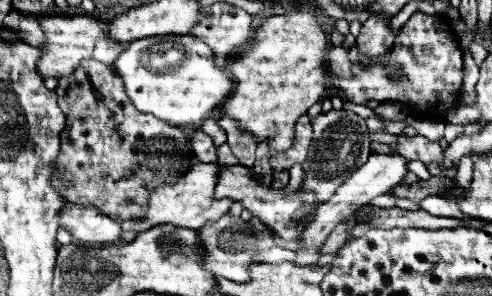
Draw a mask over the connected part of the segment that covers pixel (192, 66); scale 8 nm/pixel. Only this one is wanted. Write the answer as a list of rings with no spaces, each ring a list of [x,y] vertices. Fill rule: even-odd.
[[[154,36],[154,38],[146,38],[146,40],[136,40],[136,42],[128,44],[126,50],[116,58],[116,62],[112,64],[112,70],[114,70],[114,74],[118,74],[122,78],[124,90],[126,90],[130,102],[140,112],[152,114],[152,116],[164,120],[166,124],[174,124],[174,126],[198,124],[198,122],[206,120],[208,114],[212,114],[214,108],[218,108],[228,98],[230,90],[234,88],[234,84],[226,76],[226,72],[216,68],[212,50],[202,40],[196,40],[194,36]],[[162,40],[184,42],[186,60],[182,66],[178,66],[174,72],[168,72],[168,74],[150,72],[148,68],[144,68],[140,64],[140,52],[146,50],[148,44],[156,44]]]

